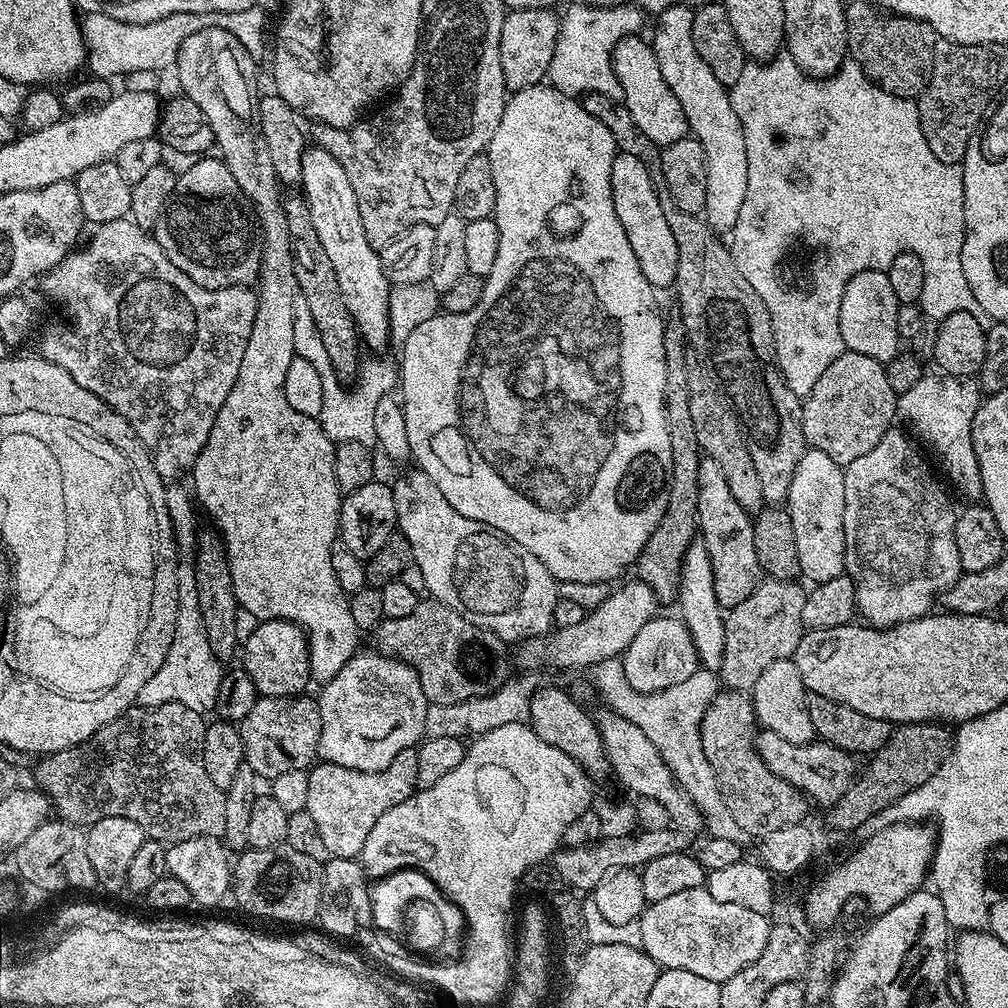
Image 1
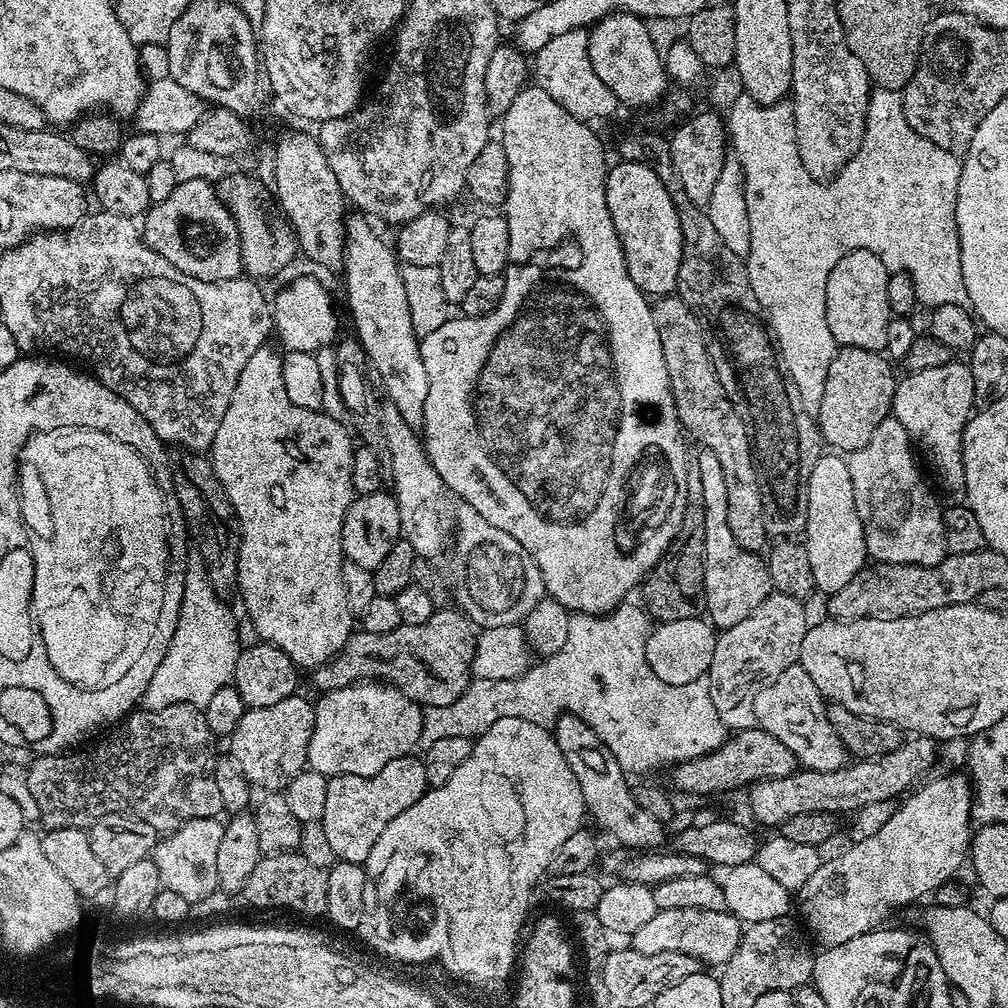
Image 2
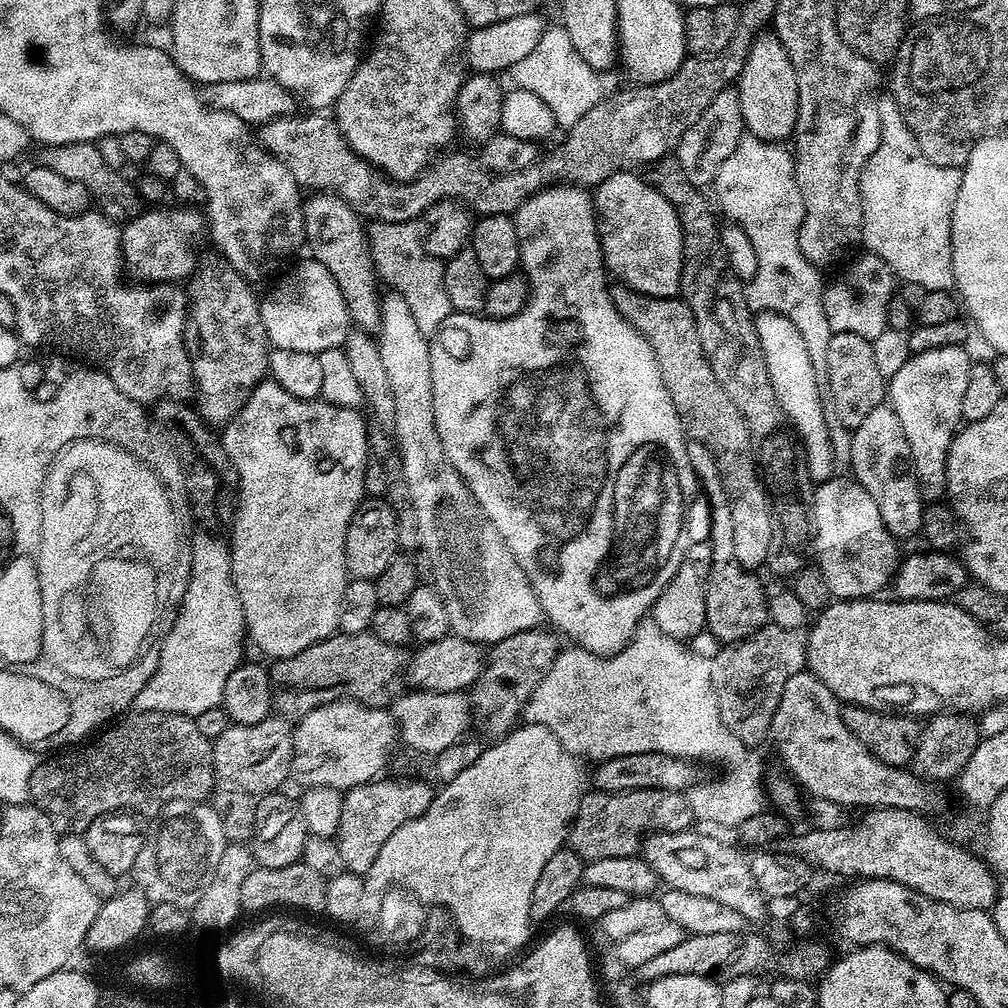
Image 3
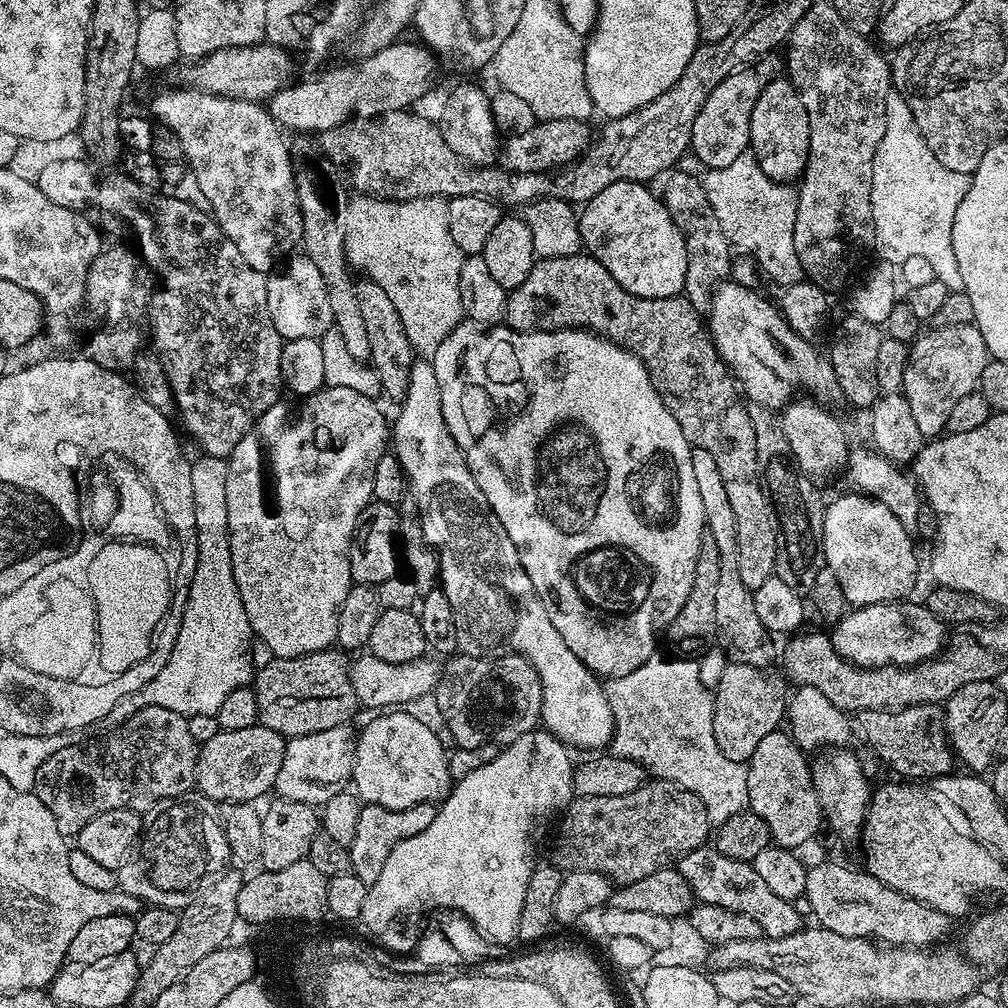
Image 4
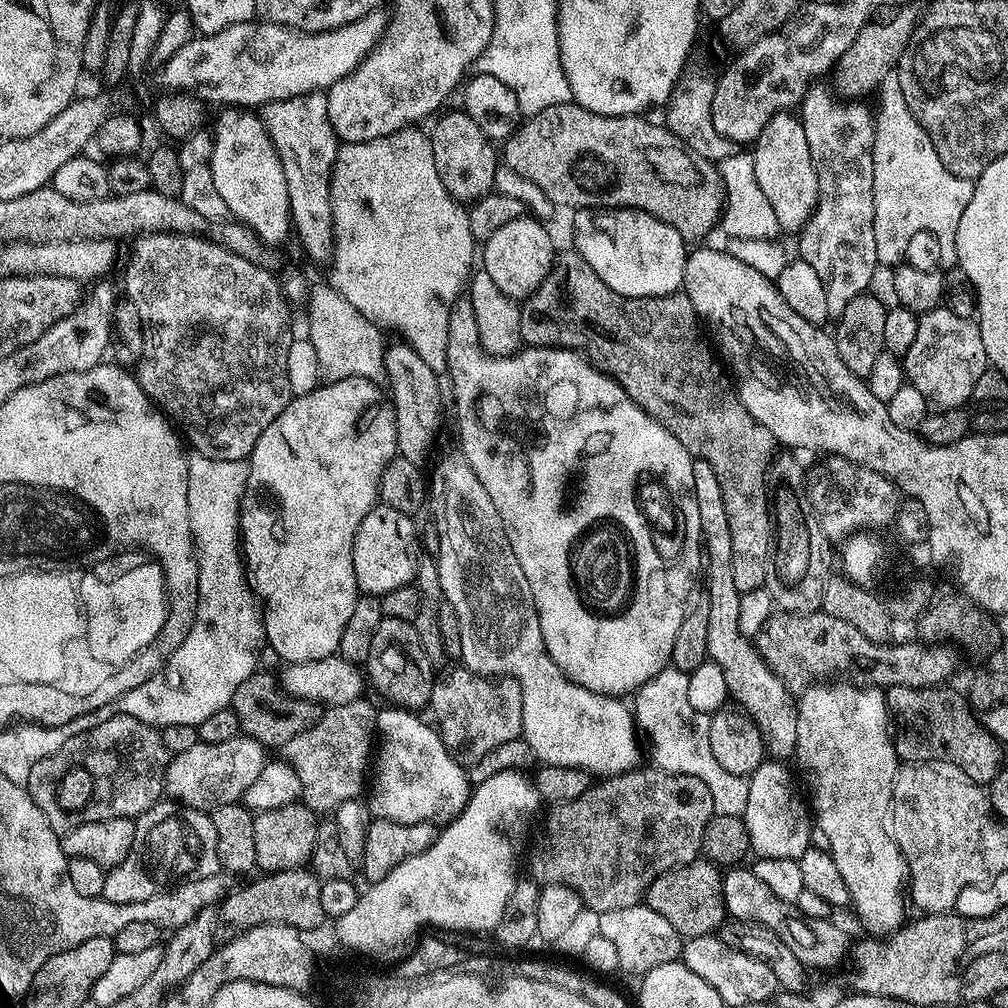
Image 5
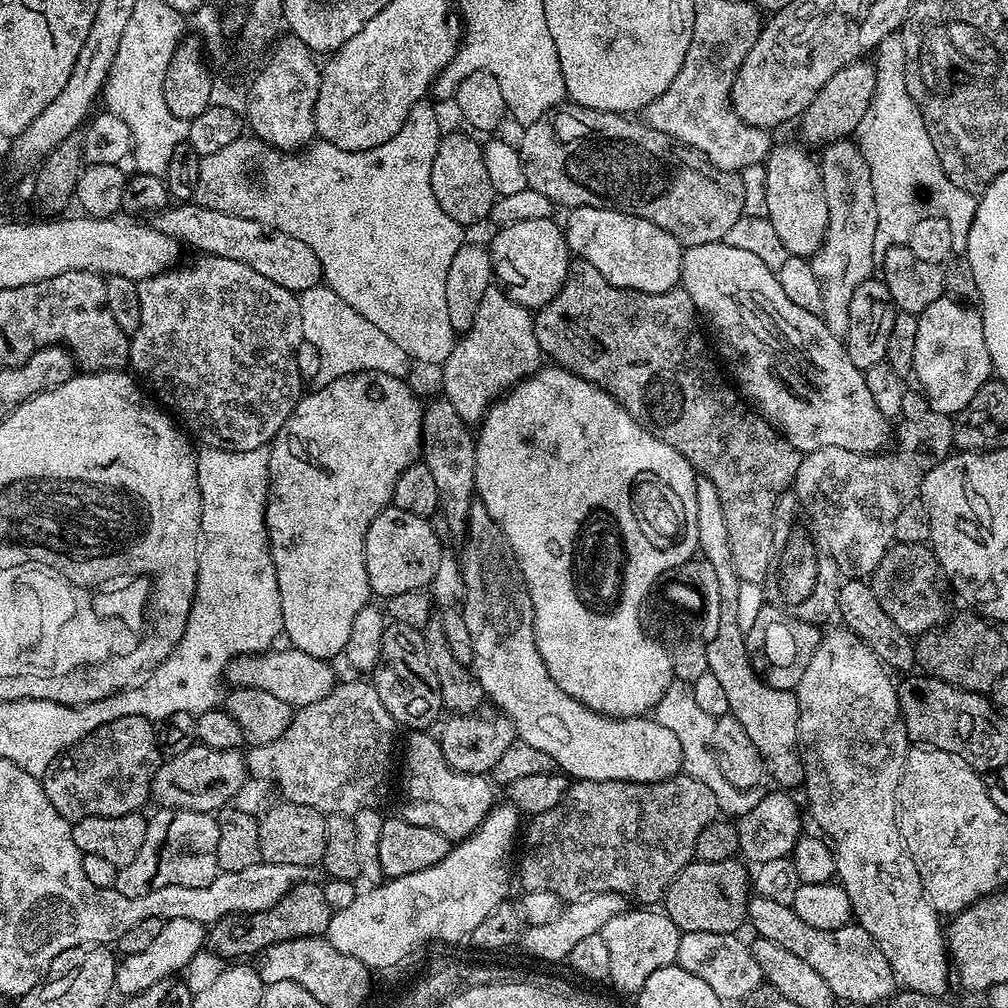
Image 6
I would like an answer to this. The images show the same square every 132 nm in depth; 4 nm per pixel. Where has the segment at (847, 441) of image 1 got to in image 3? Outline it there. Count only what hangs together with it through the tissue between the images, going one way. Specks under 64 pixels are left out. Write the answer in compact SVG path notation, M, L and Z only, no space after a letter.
M833 332L826 350L826 396L829 401L832 399L830 408L835 419L851 429L863 422L879 404L885 403L886 378L876 365L871 340L858 338L858 334Z

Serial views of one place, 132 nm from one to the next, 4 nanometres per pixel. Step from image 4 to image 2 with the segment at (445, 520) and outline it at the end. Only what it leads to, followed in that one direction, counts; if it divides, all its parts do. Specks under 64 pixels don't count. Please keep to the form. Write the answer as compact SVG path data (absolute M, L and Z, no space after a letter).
M352 215L346 220L342 272L352 324L356 327L354 335L368 356L371 371L376 371L384 383L383 395L387 403L398 406L408 424L420 426L424 423L428 379L426 366L422 363L420 340L410 322L410 302L406 302L406 286L400 277L398 257L389 245L387 248L376 237L375 230L371 228L373 225L363 215Z

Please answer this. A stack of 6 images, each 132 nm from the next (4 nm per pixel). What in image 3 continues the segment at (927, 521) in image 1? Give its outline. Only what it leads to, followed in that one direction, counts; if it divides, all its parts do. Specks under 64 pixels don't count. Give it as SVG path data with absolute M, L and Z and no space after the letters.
M887 403L879 404L867 418L852 429L851 475L857 484L862 485L866 494L878 502L878 512L886 530L897 538L916 536L922 526L922 514L926 501L922 495L916 472L912 469L910 442L898 422L898 414Z

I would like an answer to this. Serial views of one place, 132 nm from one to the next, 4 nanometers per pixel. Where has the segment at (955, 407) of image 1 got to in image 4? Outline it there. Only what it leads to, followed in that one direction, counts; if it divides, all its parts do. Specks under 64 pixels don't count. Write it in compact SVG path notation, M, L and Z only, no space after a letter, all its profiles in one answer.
M975 323L933 328L933 332L925 331L917 336L909 347L908 369L902 389L914 414L914 422L924 438L939 437L947 429L950 410L954 410L954 406L961 398L966 398L966 394L977 391L982 370L986 370L990 359L986 342Z

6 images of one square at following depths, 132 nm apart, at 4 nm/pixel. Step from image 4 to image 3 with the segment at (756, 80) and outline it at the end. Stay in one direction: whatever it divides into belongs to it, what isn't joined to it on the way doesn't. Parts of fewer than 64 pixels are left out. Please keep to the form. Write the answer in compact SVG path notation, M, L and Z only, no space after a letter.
M729 86L714 98L714 102L710 102L710 106L706 106L706 110L702 110L698 122L694 122L694 126L682 134L674 155L686 178L690 178L690 182L694 182L694 186L701 190L707 189L707 184L708 187L715 185L718 170L722 170L722 162L734 154L734 146L738 146L745 132L744 119L740 117L739 91Z

